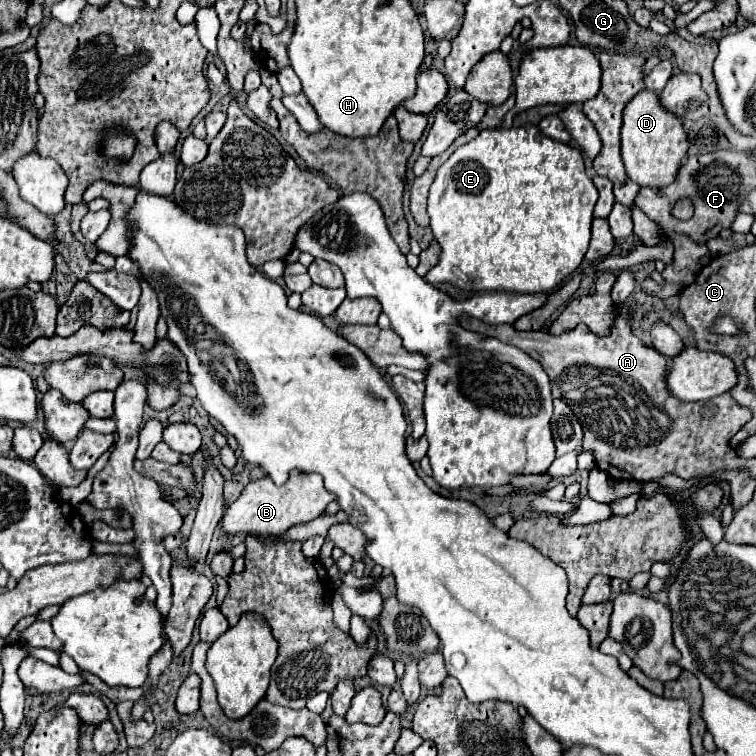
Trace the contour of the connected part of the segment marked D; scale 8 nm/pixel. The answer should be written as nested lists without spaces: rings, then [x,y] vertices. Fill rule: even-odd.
[[[646,89],[640,91],[640,95],[636,95],[624,107],[622,121],[622,161],[626,175],[642,187],[668,187],[674,181],[676,171],[680,169],[682,159],[688,151],[688,137],[682,127],[682,121],[672,113],[664,111],[658,103],[658,95]]]

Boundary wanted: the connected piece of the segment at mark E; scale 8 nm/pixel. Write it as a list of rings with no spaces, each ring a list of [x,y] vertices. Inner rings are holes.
[[[534,125],[484,129],[476,139],[458,147],[438,169],[430,187],[428,215],[434,239],[440,243],[440,261],[426,273],[428,283],[458,285],[464,291],[548,293],[578,269],[590,245],[592,211],[598,191],[586,175],[578,147],[554,141]]]

